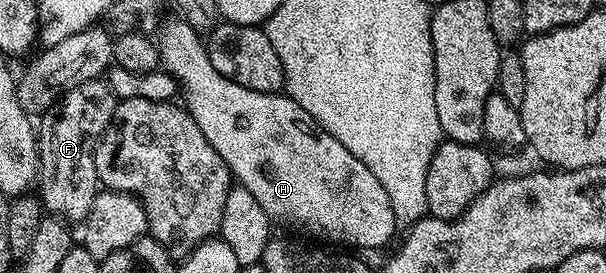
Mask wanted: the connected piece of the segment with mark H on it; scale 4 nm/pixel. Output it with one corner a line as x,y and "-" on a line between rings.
173,16
168,22
169,19
164,23
159,37
161,66
177,82
180,97
185,97
184,109
188,110
195,124
199,124
199,132
203,132
207,144
223,156
225,167
234,179
237,177
239,185
255,196
263,212
267,212
270,223
277,225
278,222
281,226
302,230
318,238
321,241
318,243
334,242
337,245
334,247
352,248
357,252
377,250
392,240
393,233
399,230
399,223
391,208
391,200
383,184
375,180
371,168
367,168
363,160
355,160
355,156
351,156
351,152
347,152
347,148
343,148
331,132
327,132
310,114
303,112
303,108
299,108
299,104
295,104
288,94
267,94
264,89
236,82
228,73
218,70
209,57
202,35
197,34
184,18

